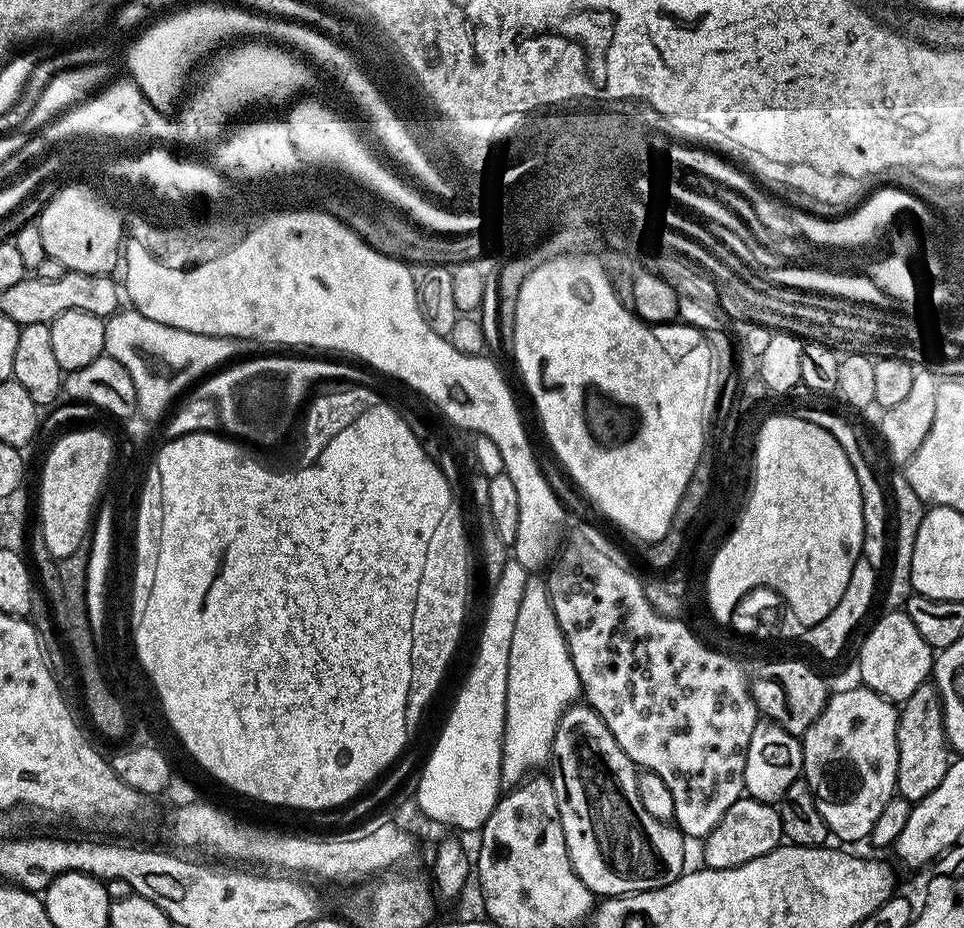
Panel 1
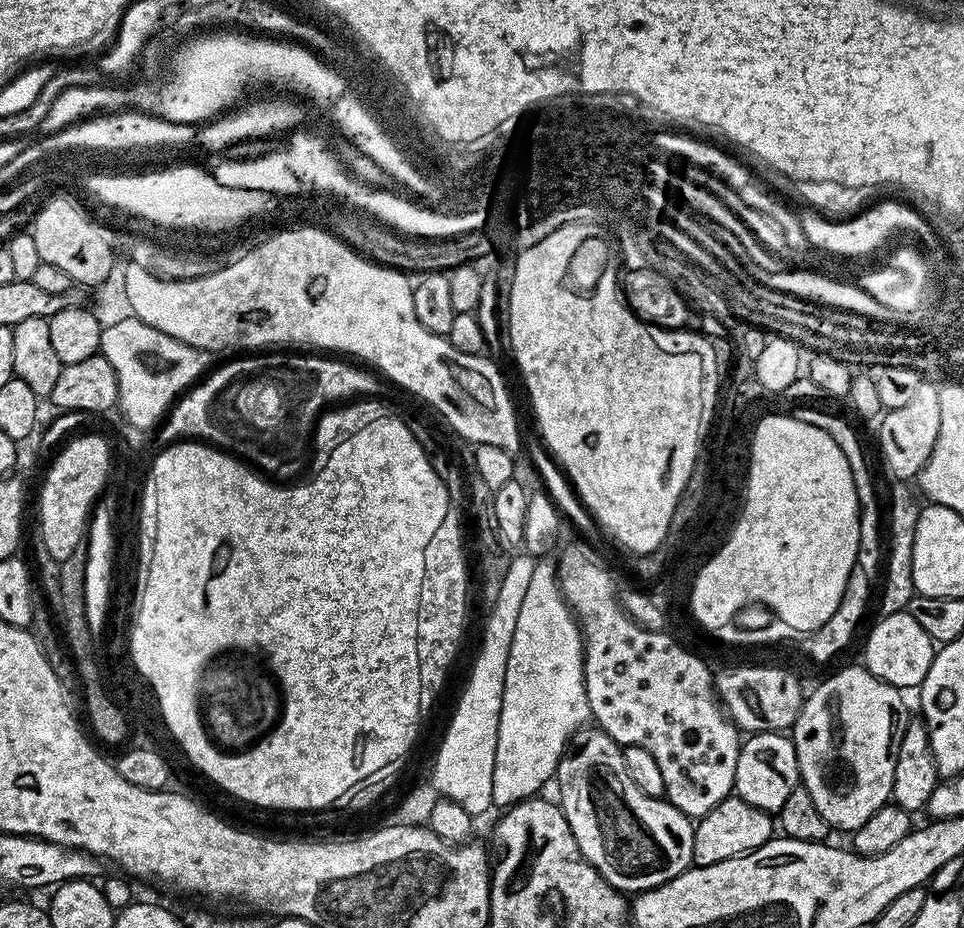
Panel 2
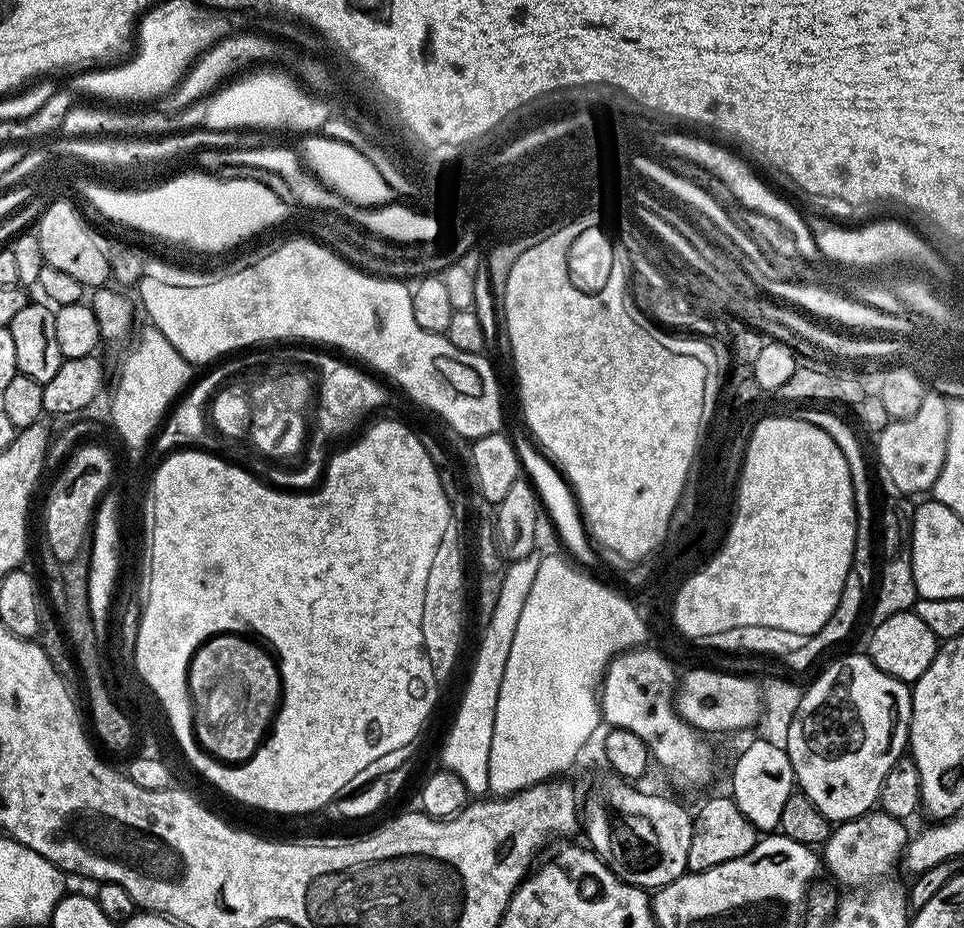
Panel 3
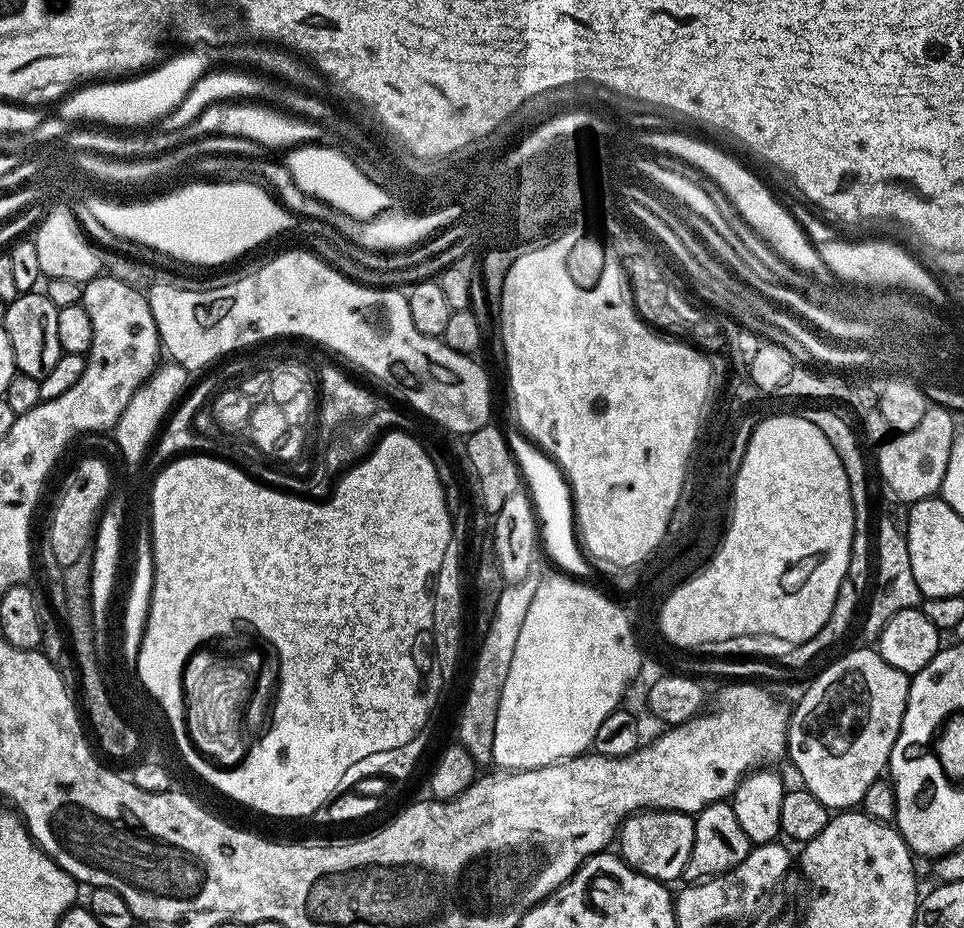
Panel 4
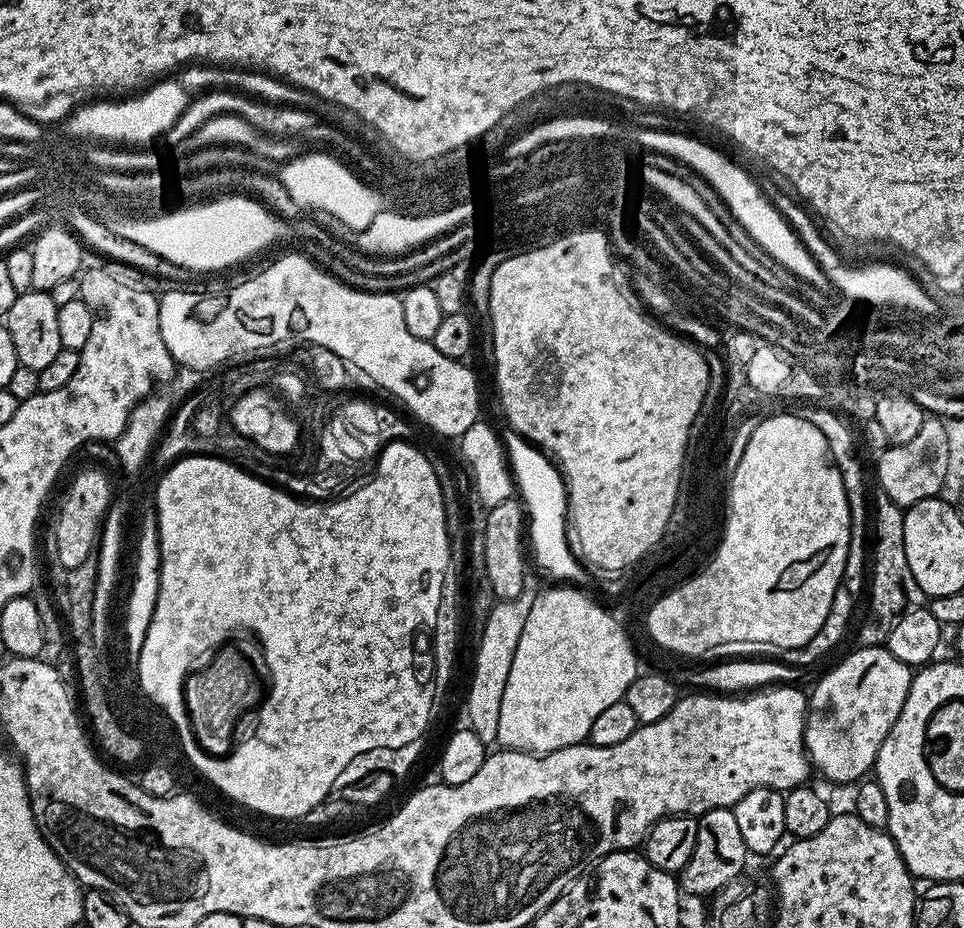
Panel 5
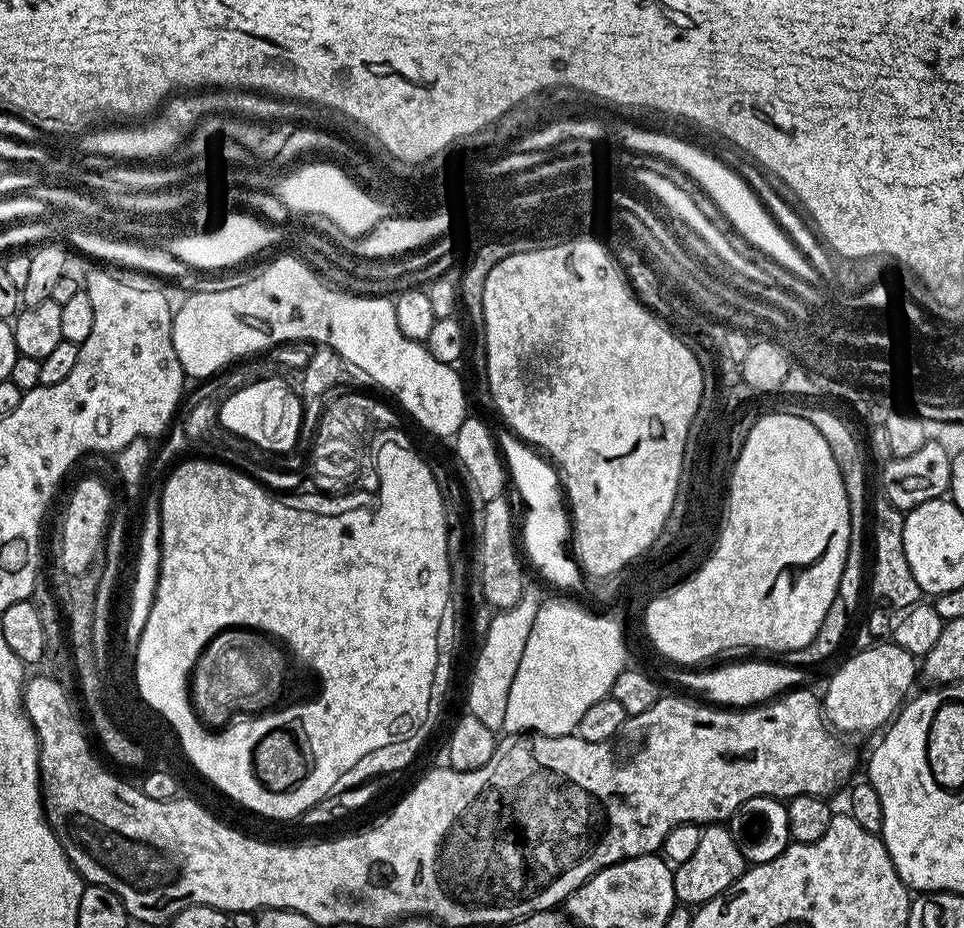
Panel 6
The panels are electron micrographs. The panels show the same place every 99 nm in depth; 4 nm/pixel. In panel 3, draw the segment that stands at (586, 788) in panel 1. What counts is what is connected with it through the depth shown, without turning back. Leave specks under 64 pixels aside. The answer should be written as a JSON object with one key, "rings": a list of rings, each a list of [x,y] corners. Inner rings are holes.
{"rings":[[[607,774],[600,776],[592,784],[588,797],[582,800],[582,832],[588,835],[587,843],[591,851],[600,857],[600,861],[618,878],[630,882],[645,890],[659,890],[674,882],[688,872],[686,854],[690,854],[690,834],[692,816],[680,804],[667,800],[664,796],[651,796],[648,792],[639,792],[623,776]]]}

